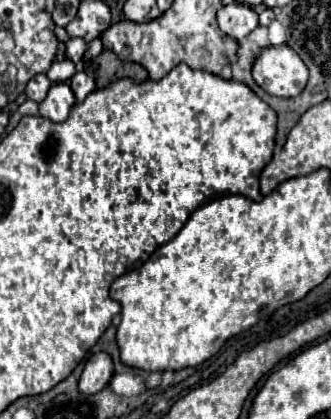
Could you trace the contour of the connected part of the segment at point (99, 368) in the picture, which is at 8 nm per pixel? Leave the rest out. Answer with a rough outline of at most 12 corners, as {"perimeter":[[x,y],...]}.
{"perimeter":[[107,353],[91,355],[79,379],[85,395],[101,391],[113,377]]}

